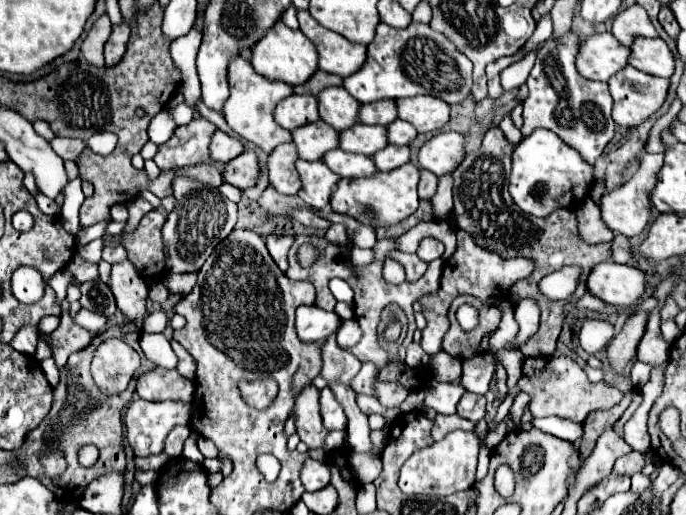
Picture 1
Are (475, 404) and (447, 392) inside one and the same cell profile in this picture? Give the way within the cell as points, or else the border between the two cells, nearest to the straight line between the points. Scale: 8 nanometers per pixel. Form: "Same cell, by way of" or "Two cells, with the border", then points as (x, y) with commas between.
Two cells, with the border (456, 414), (457, 405), (459, 404), (461, 397), (466, 393), (466, 391)

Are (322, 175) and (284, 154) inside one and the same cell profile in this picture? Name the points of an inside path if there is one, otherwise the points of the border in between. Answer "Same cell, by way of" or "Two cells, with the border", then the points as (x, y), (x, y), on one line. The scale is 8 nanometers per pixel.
Two cells, with the border (298, 196), (299, 191), (302, 189), (302, 181), (299, 172), (297, 171), (296, 164), (297, 161), (300, 160)

